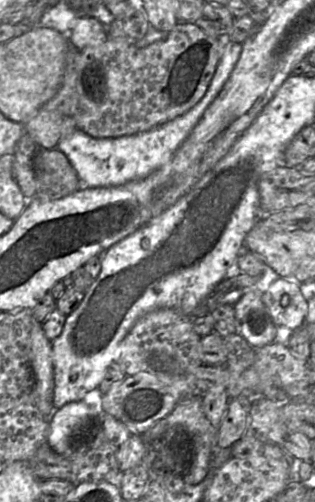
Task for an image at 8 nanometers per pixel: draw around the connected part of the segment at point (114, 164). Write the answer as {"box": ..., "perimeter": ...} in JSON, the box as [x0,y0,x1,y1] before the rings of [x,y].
{"box":[56,36,243,187],"perimeter":[[[227,36],[214,76],[202,99],[183,115],[151,130],[116,138],[93,138],[76,130],[62,138],[56,148],[69,160],[83,186],[111,187],[143,179],[166,164],[197,125],[205,110],[229,79],[243,50],[243,44]]]}

